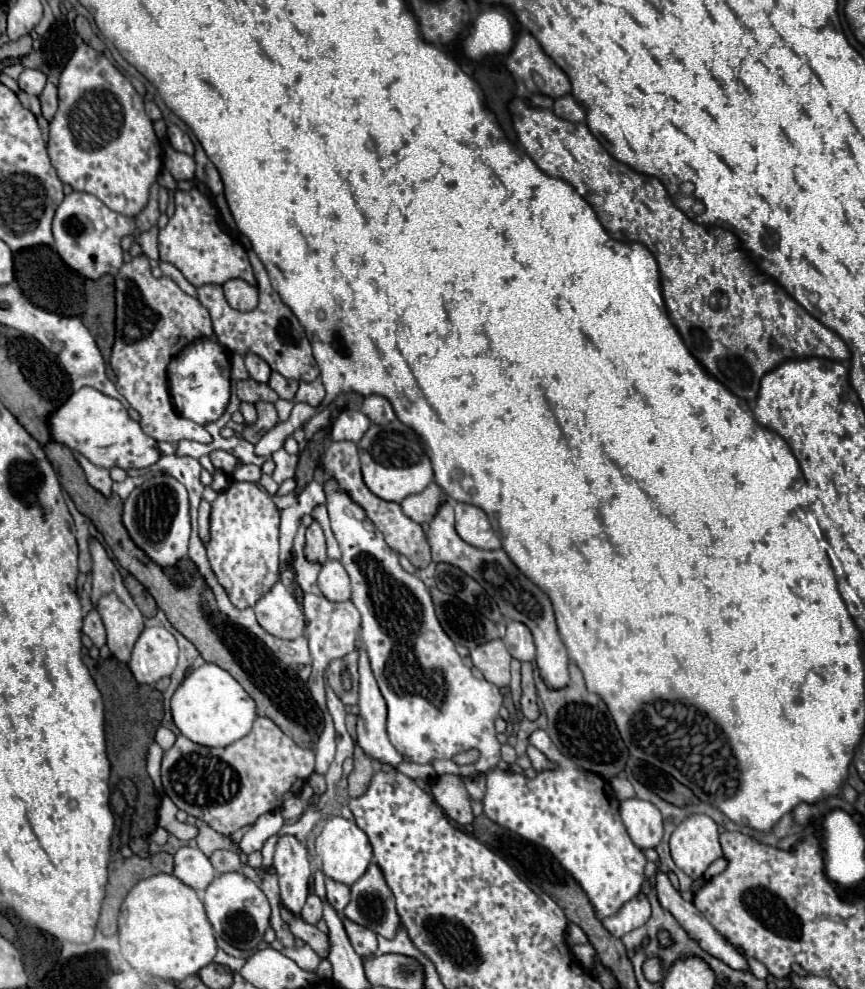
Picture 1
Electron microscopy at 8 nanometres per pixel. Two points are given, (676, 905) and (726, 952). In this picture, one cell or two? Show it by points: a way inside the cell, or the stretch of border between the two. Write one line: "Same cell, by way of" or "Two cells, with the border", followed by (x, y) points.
Same cell, by way of (701, 929)

